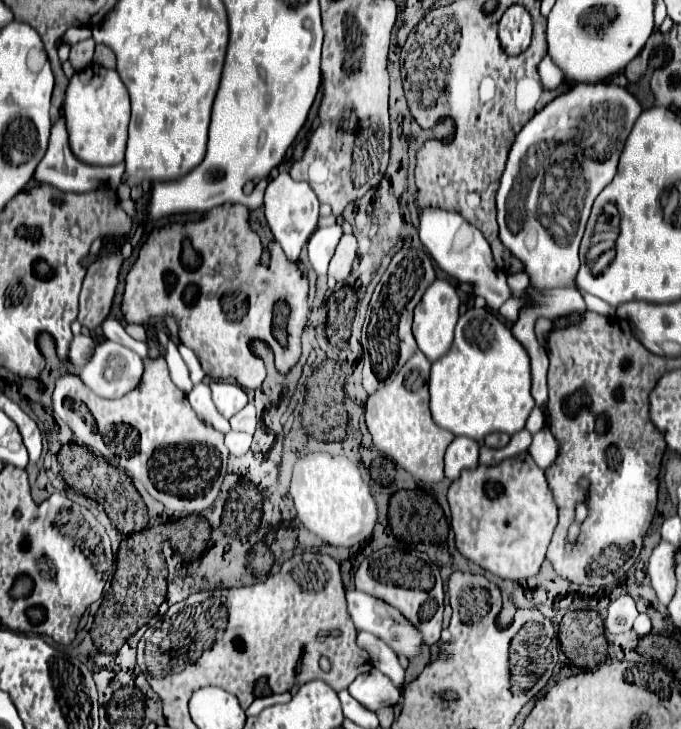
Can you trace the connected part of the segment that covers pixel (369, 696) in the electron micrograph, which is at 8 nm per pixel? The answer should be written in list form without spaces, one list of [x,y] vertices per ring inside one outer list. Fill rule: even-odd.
[[[377,669],[357,675],[357,679],[349,685],[349,693],[371,711],[395,705],[401,697],[401,691],[393,685],[393,681]]]

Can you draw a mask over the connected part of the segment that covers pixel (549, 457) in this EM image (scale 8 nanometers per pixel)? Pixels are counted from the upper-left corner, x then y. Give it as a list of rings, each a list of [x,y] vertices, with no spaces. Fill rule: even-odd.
[[[543,427],[539,433],[533,435],[533,443],[529,447],[529,455],[533,457],[533,461],[541,469],[547,469],[547,467],[553,465],[553,461],[559,455],[559,441],[553,437],[549,427]]]

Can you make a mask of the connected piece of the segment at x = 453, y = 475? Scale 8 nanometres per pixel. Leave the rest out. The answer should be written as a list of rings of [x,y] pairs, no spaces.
[[[455,437],[445,451],[445,477],[455,481],[463,469],[477,467],[479,445],[469,437]]]

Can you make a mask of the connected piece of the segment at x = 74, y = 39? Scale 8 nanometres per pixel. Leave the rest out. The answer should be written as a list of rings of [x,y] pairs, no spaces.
[[[70,27],[64,37],[63,43],[69,43],[69,45],[75,45],[83,39],[89,39],[92,37],[92,32],[90,27]]]

